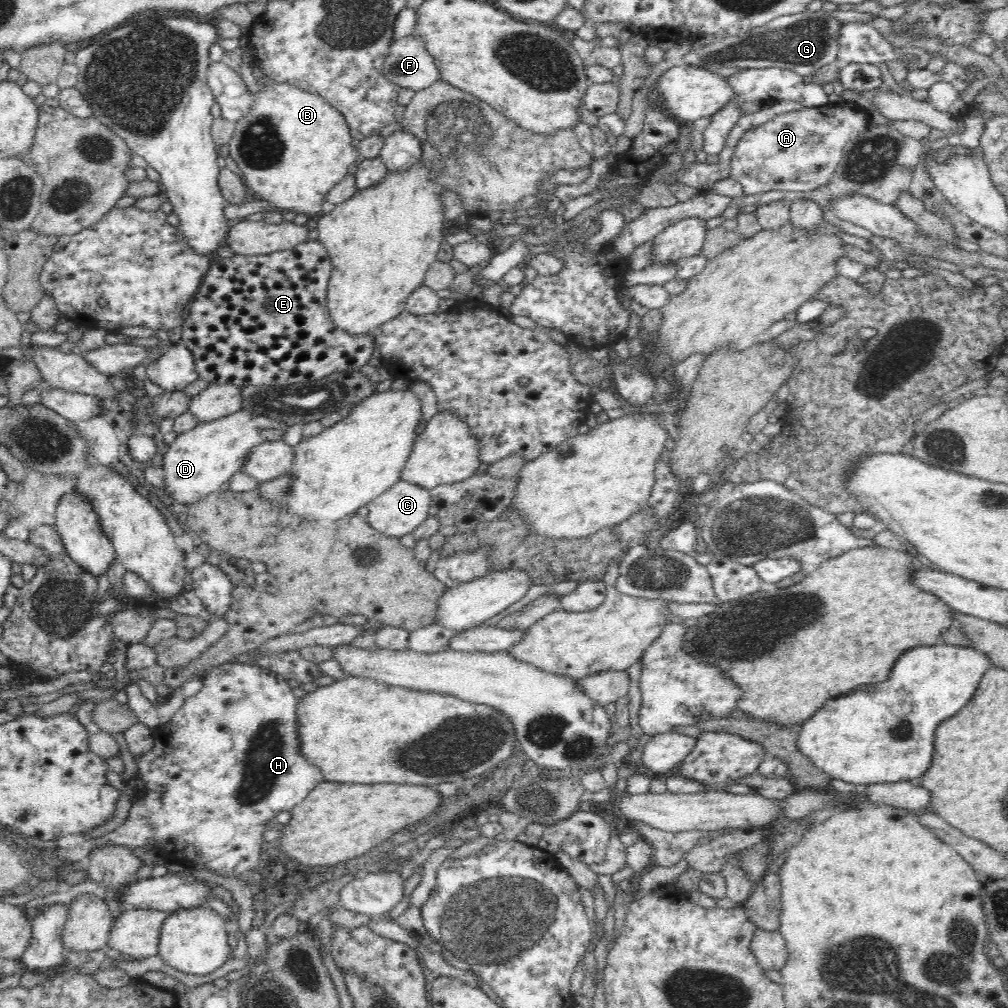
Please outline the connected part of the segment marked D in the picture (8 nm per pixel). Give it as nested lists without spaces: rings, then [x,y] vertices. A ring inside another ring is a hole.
[[[242,408],[218,420],[198,423],[188,432],[180,433],[163,454],[163,489],[178,504],[192,506],[200,502],[211,492],[220,491],[224,482],[241,471],[251,448],[266,441],[282,440],[288,426],[290,424]]]

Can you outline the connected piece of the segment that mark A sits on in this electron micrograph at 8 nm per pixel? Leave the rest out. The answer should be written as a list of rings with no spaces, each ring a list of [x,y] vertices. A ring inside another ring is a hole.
[[[844,100],[839,104],[827,103],[820,108],[806,108],[775,115],[771,120],[757,126],[750,126],[740,137],[730,158],[730,177],[740,182],[743,194],[760,194],[769,190],[806,192],[824,186],[829,180],[846,152],[845,144],[860,136],[876,120],[870,110]]]

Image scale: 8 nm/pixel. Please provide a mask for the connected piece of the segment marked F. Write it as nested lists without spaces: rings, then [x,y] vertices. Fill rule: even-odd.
[[[410,35],[396,39],[382,68],[382,74],[392,85],[416,93],[441,80],[434,57],[426,51],[426,43],[420,38]]]

